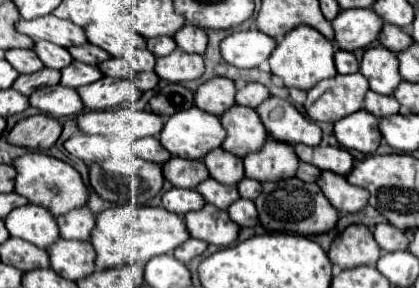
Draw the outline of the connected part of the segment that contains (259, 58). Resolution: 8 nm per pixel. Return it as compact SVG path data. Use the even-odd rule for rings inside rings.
M241 30L221 42L221 56L237 68L257 68L271 56L277 42L259 30Z

